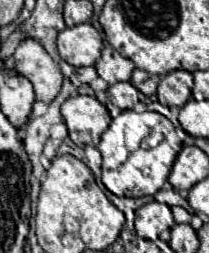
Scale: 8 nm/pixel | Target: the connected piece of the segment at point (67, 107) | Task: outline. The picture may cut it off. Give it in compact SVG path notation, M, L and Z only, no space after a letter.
M94 96L68 98L62 104L62 116L70 132L70 140L76 146L98 146L100 136L110 126L108 110Z

